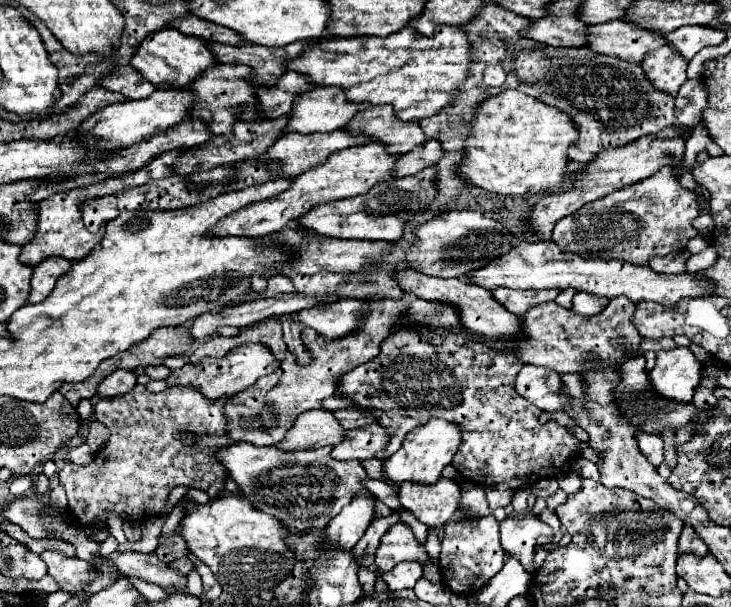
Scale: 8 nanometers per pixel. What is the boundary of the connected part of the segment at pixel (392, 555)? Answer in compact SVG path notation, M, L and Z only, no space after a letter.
M397 522L383 536L383 540L375 552L375 564L381 568L381 572L387 572L403 560L419 562L421 566L425 566L425 552L423 552L423 546L415 540L411 528Z

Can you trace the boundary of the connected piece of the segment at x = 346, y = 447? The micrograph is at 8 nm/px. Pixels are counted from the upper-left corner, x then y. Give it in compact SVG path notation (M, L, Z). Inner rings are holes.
M369 424L357 430L347 430L343 440L333 446L331 456L335 460L367 460L385 448L385 428L379 424Z

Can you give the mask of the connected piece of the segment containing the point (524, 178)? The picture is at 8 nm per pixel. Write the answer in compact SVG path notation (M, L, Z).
M519 90L485 98L471 118L465 156L457 174L471 186L503 196L525 196L559 190L567 180L567 148L577 140L575 124L557 108L549 108Z

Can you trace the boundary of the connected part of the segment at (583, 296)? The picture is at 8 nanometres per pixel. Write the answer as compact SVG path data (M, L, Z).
M577 292L577 294L573 296L573 310L579 312L579 314L585 314L585 316L599 314L607 304L609 304L607 298L593 296L593 294L589 294L589 292Z

